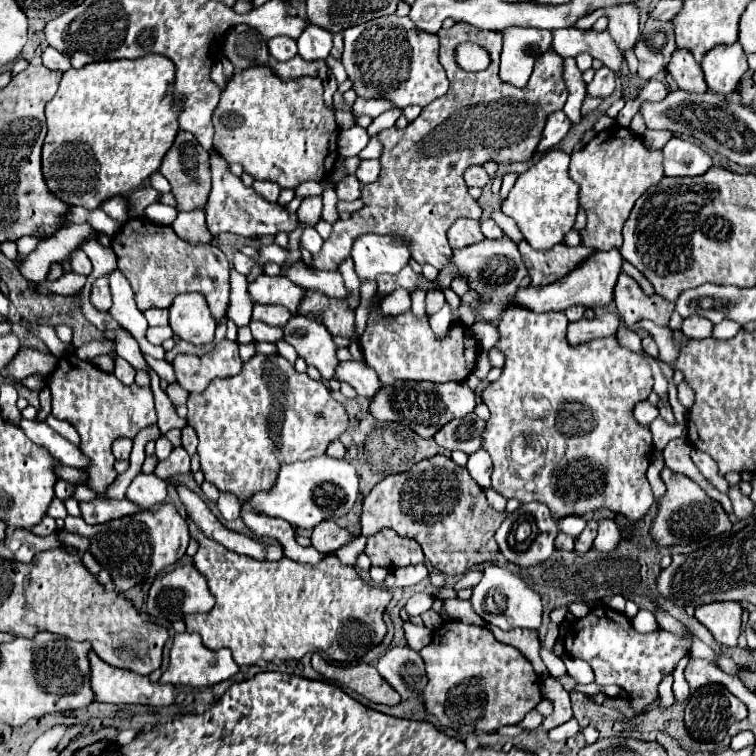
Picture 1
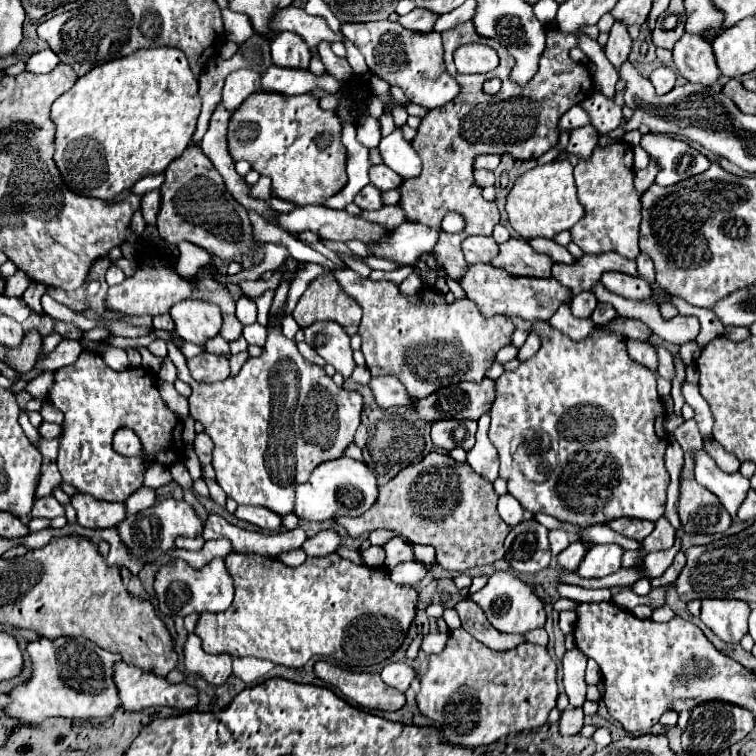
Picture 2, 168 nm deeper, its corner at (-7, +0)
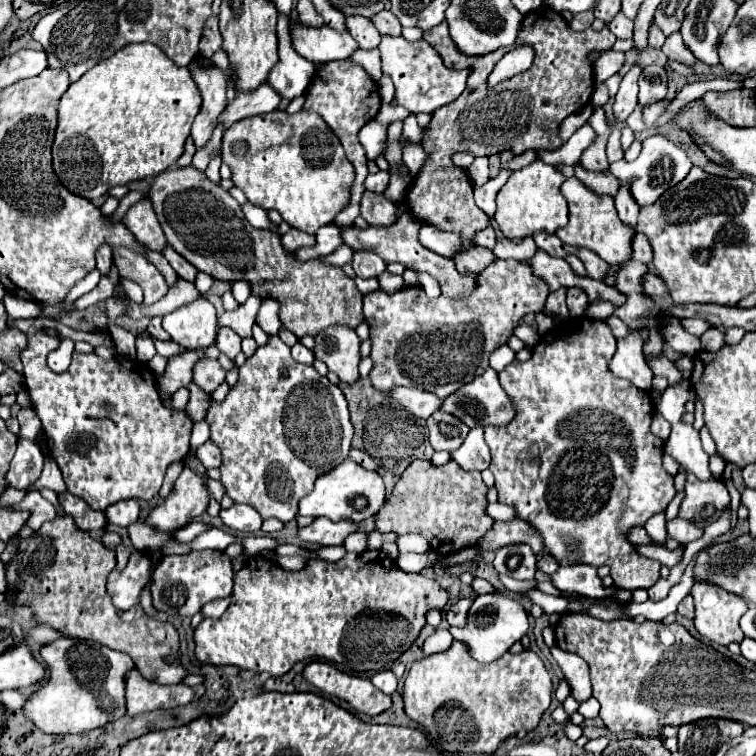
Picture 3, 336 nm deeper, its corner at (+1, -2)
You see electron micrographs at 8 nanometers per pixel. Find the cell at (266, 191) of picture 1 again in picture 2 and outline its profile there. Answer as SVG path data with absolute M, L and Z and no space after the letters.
M259 177L257 183L253 183L253 189L249 189L249 195L259 195L259 199L269 199L269 179L267 177Z

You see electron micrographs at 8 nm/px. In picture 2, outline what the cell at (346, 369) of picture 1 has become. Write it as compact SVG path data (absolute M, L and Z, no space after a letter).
M373 377L369 387L373 389L375 401L379 407L413 407L415 399L407 393L405 385L397 377Z

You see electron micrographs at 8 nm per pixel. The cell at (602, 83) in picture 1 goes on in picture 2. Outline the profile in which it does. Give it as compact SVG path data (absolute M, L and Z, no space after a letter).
M615 21L611 31L609 31L609 41L605 45L605 55L607 59L613 63L613 65L623 65L629 57L629 51L631 51L631 37L625 29L625 25L621 21Z

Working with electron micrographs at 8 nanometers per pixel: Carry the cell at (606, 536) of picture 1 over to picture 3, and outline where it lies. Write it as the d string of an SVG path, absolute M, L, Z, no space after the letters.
M561 565L551 579L561 591L575 591L587 597L608 597L620 590L614 585L604 587L595 565Z

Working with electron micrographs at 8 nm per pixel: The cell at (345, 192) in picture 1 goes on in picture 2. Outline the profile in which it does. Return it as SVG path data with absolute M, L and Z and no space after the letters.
M365 185L359 195L355 197L355 205L359 205L363 211L375 211L383 207L383 199L381 199L381 191L377 191L377 187L373 185Z

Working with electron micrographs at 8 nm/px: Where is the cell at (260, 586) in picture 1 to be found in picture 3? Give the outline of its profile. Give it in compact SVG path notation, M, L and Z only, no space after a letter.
M363 551L361 555L357 553L349 553L345 555L341 561L337 563L329 563L329 561L323 561L323 559L311 559L305 563L305 567L301 571L285 571L281 569L273 559L267 559L263 555L253 555L245 561L243 569L235 571L233 575L233 593L231 593L231 603L227 607L227 611L223 613L221 619L203 619L199 623L199 627L195 629L195 655L201 663L211 663L211 665L237 665L241 669L251 669L255 673L259 671L265 671L273 677L279 677L279 675L285 675L297 661L303 661L303 659L309 659L309 657L319 657L319 659L325 659L325 661L331 661L335 665L341 665L341 667L347 667L347 671L369 671L369 669L387 669L403 651L407 651L411 647L411 643L417 639L421 627L425 625L425 613L433 607L437 609L443 609L449 601L449 595L447 591L437 583L437 581L431 581L431 579L425 579L421 575L413 575L413 573L405 573L397 567L397 563L385 553L385 551Z

